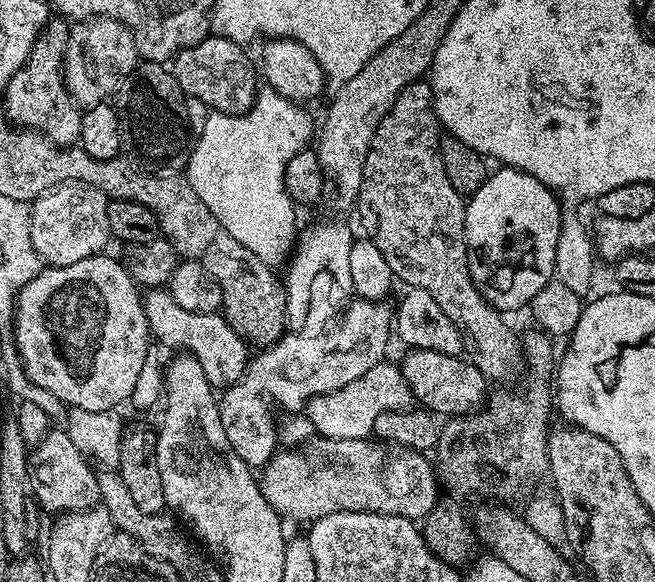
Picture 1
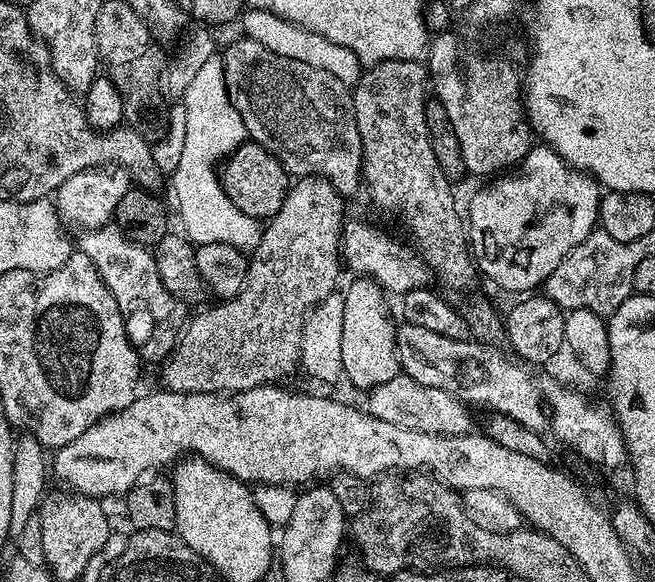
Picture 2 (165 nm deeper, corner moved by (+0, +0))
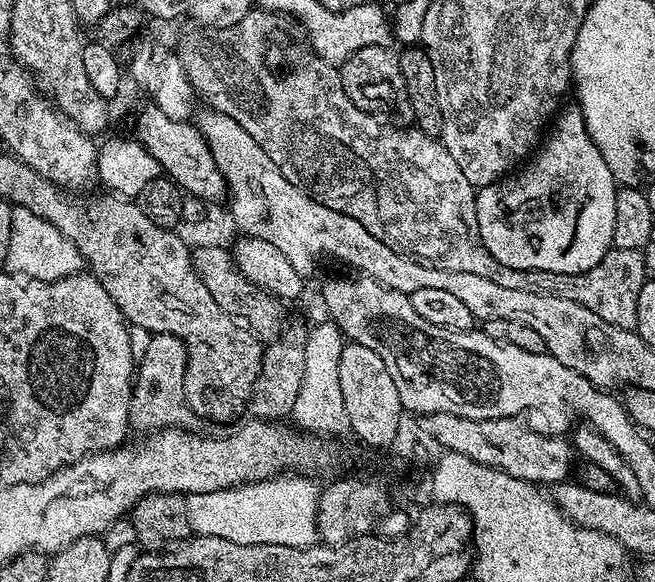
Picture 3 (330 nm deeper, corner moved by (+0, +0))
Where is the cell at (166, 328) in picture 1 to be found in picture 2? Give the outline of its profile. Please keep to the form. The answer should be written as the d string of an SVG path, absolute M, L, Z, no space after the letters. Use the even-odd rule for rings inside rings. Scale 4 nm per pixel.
M109 222L100 228L90 228L78 240L79 251L94 262L98 274L114 294L118 310L124 319L126 334L136 345L141 361L159 365L167 360L172 349L176 347L181 331L186 323L185 305L181 304L158 278L158 266L155 255L145 245L134 242L122 234L115 223Z

